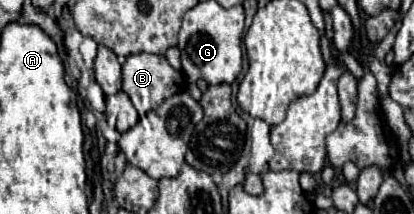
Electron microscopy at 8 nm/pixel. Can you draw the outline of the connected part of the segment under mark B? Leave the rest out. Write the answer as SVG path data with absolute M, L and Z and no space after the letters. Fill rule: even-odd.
M136 53L136 55L130 55L128 59L126 59L126 63L122 65L122 89L130 99L132 99L132 103L134 103L134 107L138 109L138 117L140 119L139 113L144 113L144 111L148 111L148 109L154 109L154 107L158 107L158 103L162 103L162 99L166 99L166 97L170 97L170 95L174 95L174 93L180 93L180 91L184 91L186 89L186 79L184 79L184 75L180 73L180 71L176 71L168 61L166 61L166 57L164 55L152 55L152 53Z

